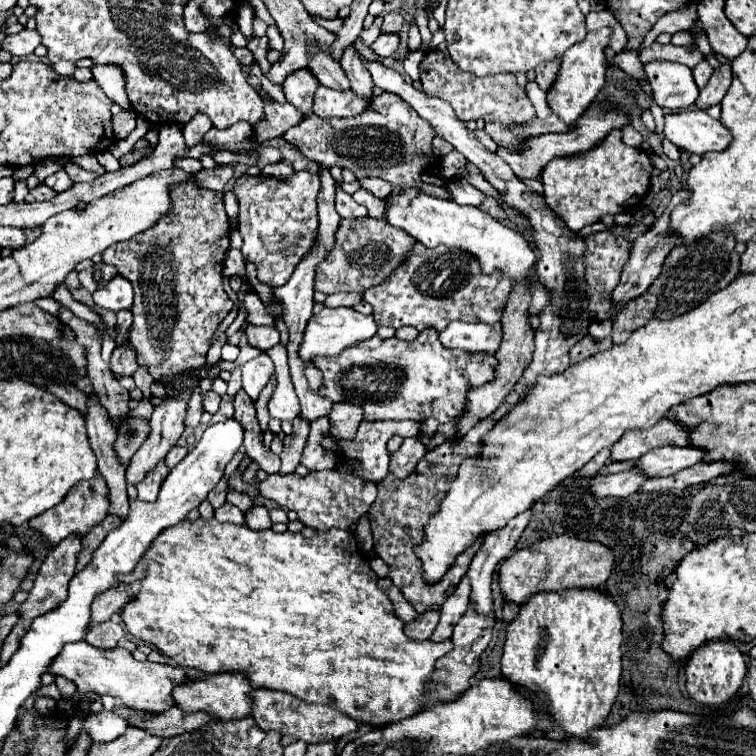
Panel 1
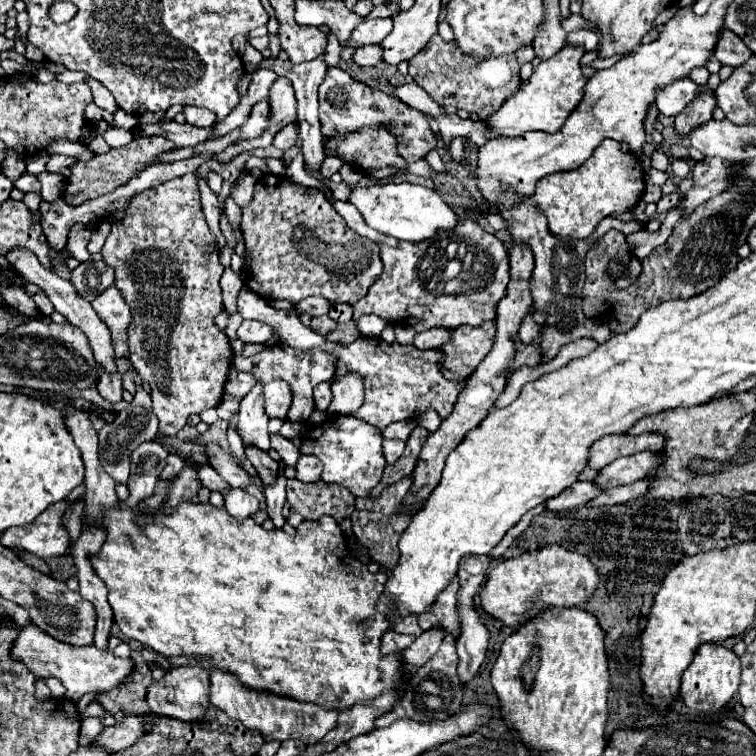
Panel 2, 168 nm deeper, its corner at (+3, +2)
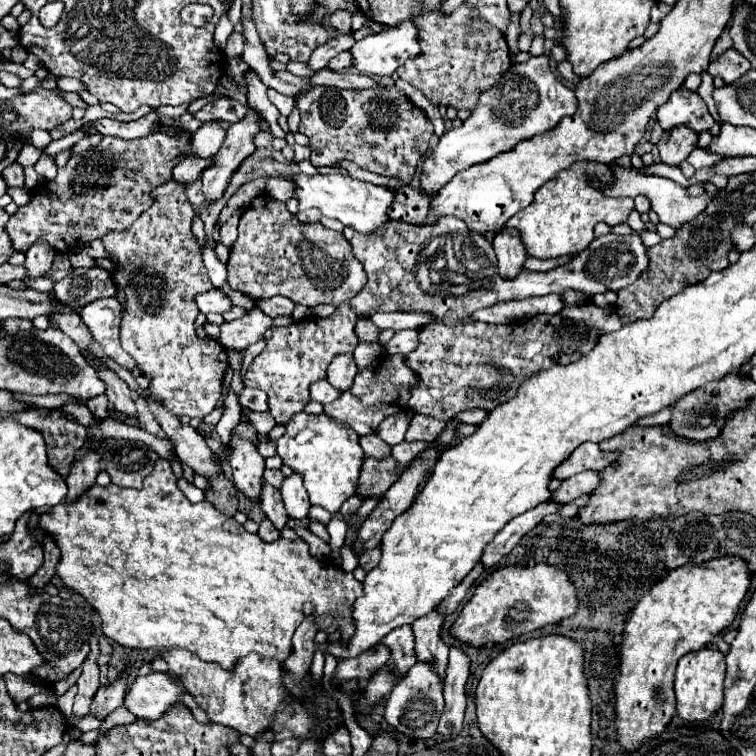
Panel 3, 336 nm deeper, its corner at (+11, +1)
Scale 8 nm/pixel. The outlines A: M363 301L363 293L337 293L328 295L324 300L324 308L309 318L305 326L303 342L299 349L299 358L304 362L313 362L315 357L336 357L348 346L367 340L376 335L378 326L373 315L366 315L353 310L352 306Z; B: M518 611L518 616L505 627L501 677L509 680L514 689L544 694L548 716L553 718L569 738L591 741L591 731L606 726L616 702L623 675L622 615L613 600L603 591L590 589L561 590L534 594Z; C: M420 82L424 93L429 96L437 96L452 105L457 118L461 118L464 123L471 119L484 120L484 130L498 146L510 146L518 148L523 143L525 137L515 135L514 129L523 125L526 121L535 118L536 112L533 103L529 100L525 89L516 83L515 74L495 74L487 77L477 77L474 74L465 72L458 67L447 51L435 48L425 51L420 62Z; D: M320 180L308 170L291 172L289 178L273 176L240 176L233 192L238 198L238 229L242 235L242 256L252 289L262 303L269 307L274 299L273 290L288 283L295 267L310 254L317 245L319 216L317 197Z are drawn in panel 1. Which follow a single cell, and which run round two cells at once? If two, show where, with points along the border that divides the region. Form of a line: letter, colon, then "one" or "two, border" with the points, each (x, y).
A: two, border (324, 307), (338, 306), (351, 307)
B: one
C: one
D: two, border (246, 262), (249, 261), (255, 267), (256, 277), (273, 289)

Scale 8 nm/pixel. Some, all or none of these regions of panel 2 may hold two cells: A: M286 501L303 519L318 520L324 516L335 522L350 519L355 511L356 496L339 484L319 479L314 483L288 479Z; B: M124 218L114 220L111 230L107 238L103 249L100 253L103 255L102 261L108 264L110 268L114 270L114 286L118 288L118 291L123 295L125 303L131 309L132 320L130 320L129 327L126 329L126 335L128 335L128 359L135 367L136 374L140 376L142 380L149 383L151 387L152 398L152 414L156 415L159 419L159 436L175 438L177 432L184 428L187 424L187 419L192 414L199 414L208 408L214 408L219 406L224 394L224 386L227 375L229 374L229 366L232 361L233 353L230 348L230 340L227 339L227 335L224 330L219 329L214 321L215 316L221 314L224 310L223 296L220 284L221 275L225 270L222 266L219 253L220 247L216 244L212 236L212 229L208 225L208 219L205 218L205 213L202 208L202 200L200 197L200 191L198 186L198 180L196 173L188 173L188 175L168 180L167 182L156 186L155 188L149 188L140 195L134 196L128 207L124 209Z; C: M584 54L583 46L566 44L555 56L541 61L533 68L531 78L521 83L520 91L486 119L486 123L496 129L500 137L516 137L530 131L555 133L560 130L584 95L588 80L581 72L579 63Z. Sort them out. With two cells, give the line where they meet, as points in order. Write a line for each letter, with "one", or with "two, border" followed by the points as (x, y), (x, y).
A: one
B: one
C: one

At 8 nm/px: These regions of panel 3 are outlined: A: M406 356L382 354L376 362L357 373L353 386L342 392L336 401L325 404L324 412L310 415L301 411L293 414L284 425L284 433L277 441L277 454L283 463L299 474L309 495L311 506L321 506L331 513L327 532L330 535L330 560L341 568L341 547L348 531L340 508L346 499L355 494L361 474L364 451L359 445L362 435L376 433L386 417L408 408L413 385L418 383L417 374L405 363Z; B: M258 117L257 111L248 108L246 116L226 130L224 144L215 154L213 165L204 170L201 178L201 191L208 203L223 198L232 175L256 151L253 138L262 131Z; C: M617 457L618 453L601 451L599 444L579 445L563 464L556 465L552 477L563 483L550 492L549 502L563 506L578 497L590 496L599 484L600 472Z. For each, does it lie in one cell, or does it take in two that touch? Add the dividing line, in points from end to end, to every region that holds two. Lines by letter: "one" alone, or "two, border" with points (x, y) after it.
A: two, border (324, 411), (328, 416), (341, 420), (360, 435)
B: one
C: two, border (599, 472), (590, 469), (583, 470), (572, 474), (562, 481)

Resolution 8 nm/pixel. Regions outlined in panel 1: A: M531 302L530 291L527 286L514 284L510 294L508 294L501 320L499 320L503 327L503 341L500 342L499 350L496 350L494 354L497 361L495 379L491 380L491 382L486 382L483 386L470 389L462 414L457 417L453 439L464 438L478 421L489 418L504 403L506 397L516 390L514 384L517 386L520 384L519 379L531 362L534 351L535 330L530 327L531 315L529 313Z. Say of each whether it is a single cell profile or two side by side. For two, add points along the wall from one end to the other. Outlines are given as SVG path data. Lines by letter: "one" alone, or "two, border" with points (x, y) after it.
A: one

